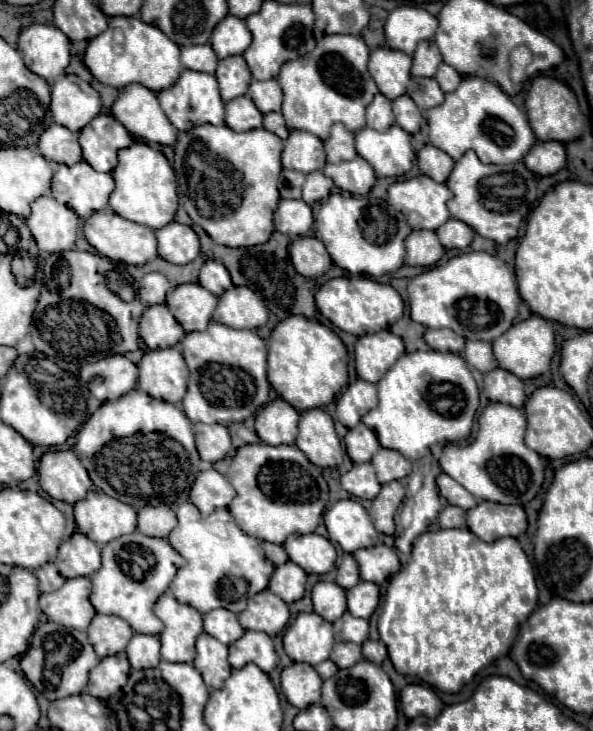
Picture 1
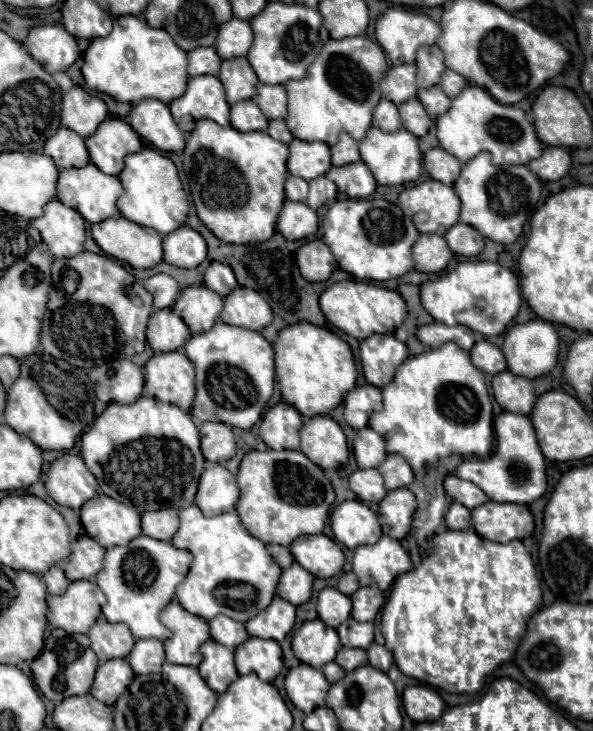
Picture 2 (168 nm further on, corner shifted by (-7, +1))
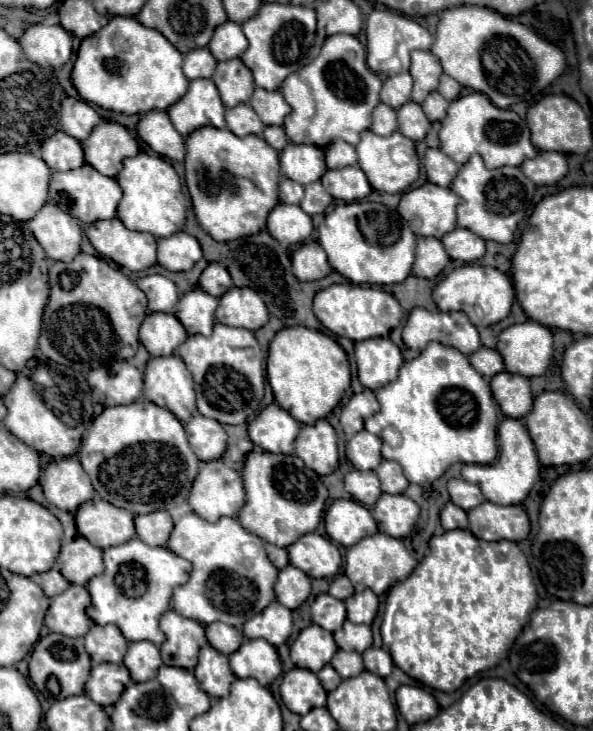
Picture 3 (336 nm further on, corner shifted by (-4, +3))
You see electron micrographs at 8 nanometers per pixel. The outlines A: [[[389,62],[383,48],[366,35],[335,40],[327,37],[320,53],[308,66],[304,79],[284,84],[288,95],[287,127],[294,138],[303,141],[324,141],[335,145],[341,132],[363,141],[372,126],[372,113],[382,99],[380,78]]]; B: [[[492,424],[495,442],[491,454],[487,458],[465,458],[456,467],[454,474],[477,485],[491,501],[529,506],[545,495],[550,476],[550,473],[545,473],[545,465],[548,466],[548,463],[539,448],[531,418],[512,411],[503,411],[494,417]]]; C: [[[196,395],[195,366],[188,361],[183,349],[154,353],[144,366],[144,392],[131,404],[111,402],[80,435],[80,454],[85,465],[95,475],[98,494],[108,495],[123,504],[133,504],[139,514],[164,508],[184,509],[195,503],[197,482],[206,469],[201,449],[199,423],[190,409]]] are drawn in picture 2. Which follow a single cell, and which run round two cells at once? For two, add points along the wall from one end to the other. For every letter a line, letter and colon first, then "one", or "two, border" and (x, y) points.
A: one
B: one
C: two, border (143, 393), (151, 394), (163, 402), (176, 404), (189, 412)

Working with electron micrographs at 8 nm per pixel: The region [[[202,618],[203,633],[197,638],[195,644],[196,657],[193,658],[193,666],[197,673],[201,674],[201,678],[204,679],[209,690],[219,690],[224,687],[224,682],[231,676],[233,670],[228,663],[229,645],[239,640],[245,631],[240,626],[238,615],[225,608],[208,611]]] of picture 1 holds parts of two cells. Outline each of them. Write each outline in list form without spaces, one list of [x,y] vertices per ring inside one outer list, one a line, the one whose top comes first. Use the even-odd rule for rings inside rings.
[[[217,608],[208,611],[203,618],[203,633],[211,634],[216,640],[230,645],[236,642],[245,634],[244,628],[240,626],[238,615],[226,610]]]
[[[202,633],[195,644],[196,657],[193,666],[201,674],[209,690],[219,690],[231,676],[232,668],[228,663],[229,645],[216,640],[211,634]]]

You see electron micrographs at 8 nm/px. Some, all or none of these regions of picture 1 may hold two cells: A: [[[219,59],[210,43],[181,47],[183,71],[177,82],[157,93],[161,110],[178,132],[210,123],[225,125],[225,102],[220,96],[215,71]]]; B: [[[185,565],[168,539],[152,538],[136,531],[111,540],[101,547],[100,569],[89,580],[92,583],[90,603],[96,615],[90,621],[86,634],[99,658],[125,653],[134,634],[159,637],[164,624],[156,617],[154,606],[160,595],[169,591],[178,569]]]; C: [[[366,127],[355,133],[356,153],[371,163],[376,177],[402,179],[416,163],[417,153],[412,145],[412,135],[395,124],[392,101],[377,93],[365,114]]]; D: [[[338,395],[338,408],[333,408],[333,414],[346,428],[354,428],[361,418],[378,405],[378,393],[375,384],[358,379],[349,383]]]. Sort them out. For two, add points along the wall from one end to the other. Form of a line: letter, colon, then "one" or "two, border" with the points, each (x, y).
A: two, border (183, 69), (193, 69), (214, 75)
B: two, border (97, 613), (118, 615), (135, 632)
C: two, border (394, 124), (384, 130), (366, 127)
D: one

